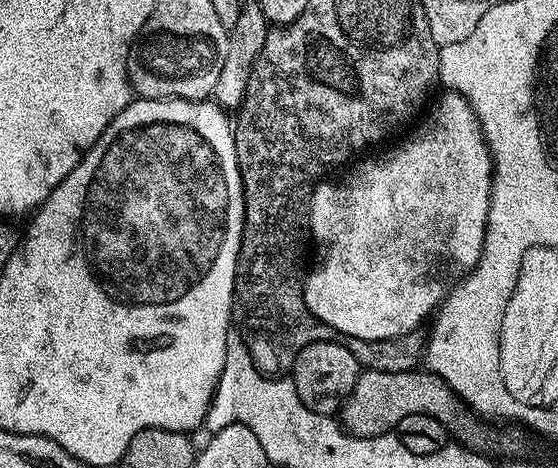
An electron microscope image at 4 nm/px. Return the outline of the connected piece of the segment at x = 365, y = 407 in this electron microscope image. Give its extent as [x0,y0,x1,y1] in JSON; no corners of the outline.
[342,369,479,449]

